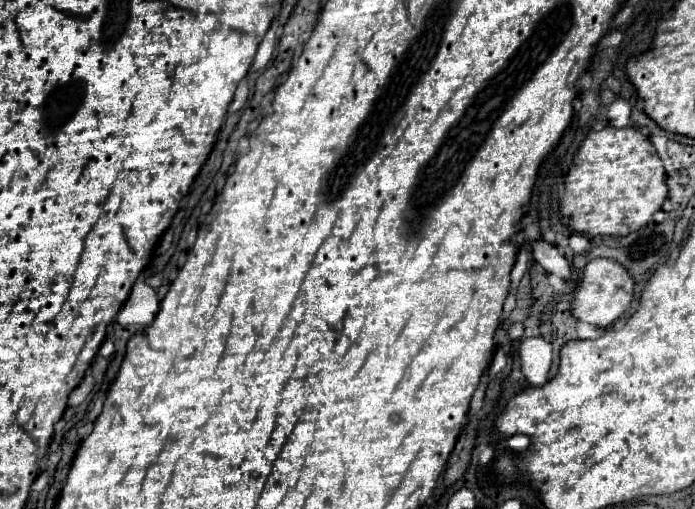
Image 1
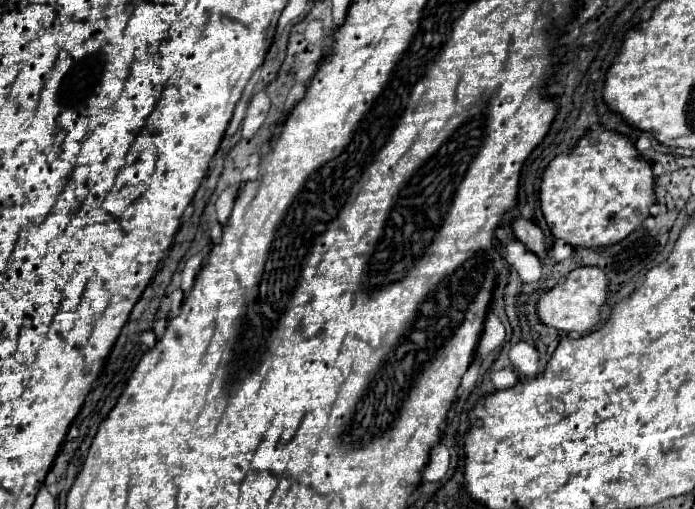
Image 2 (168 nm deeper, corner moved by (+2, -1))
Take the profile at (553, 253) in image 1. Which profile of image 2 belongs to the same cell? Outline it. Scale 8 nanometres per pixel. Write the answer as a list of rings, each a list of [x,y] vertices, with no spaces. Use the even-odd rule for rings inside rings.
[[[517,216],[513,220],[513,234],[531,250],[535,252],[537,256],[545,256],[545,248],[543,248],[543,232],[537,224],[523,216]]]

